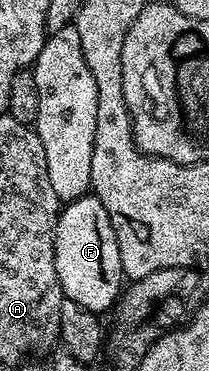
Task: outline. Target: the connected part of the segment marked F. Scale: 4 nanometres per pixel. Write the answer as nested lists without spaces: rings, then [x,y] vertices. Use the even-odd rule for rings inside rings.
[[[87,194],[79,200],[71,200],[59,211],[54,231],[54,253],[56,274],[65,299],[99,314],[109,313],[115,307],[124,288],[120,246],[116,242],[108,210],[104,210],[97,196]]]

